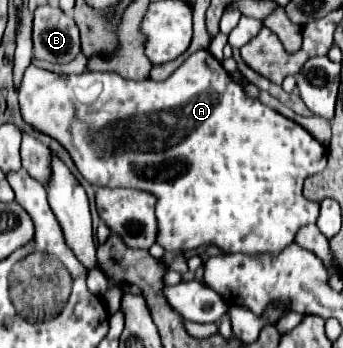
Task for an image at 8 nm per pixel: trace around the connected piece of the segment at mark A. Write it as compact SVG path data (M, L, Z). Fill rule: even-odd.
M199 51L191 55L183 65L167 79L167 81L131 81L121 77L115 71L85 71L83 75L57 75L45 69L35 67L33 63L25 69L21 87L19 87L19 103L21 103L21 113L27 123L37 127L39 131L59 139L59 143L69 151L71 159L75 161L77 169L81 175L97 187L131 187L131 189L141 189L157 195L157 221L159 221L159 237L157 243L163 245L169 253L183 253L183 251L195 251L201 245L217 245L223 253L245 253L245 255L279 255L287 245L295 241L297 231L303 225L315 223L319 215L319 203L309 201L303 197L303 181L309 175L315 175L323 171L325 167L325 147L317 143L317 139L305 131L301 125L295 121L283 117L275 109L263 105L259 99L247 97L245 89L241 83L237 83L225 69L223 65L209 53L209 51ZM145 167L151 167L149 173L145 173Z

